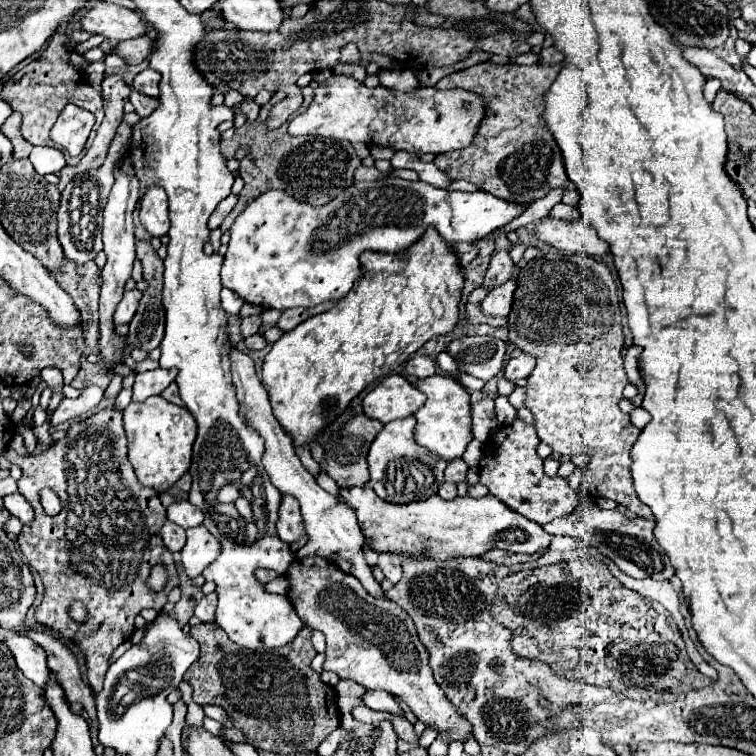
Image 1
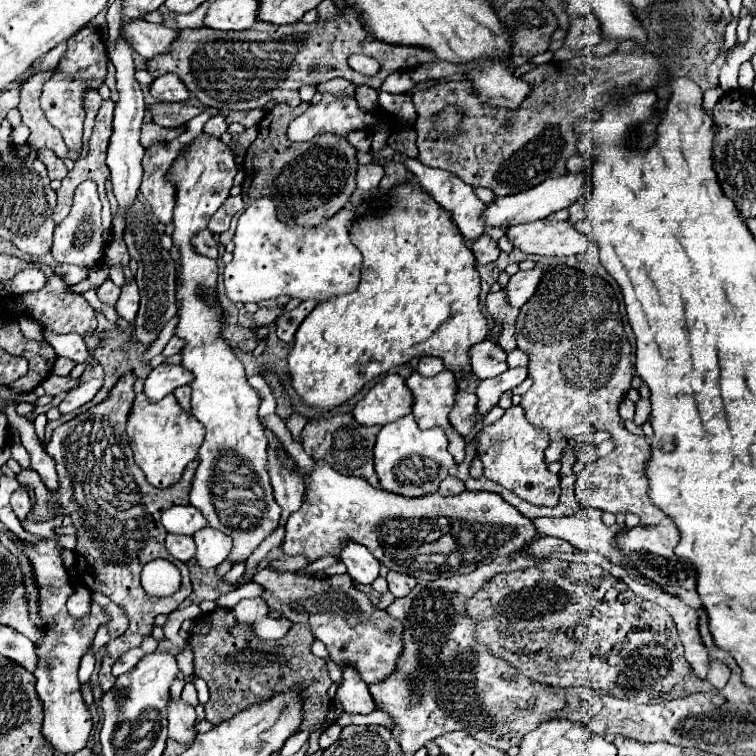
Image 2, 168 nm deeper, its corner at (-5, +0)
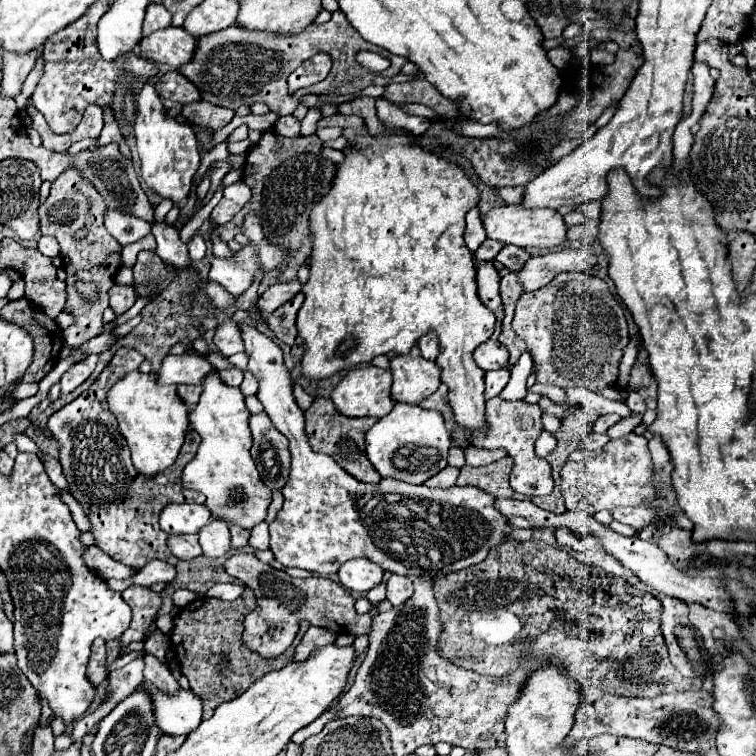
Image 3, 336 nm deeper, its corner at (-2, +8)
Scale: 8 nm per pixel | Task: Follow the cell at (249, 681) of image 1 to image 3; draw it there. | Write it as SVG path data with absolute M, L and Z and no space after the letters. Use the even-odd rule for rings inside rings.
M245 588L241 598L233 600L233 602L223 602L223 600L205 598L205 596L195 598L191 604L181 608L181 612L173 620L175 630L169 636L171 650L181 664L181 672L189 678L191 690L203 700L203 718L211 718L211 714L215 712L215 708L221 702L229 702L229 700L237 698L247 686L251 686L263 674L289 664L289 660L295 652L295 646L289 646L285 650L285 654L267 660L267 658L257 656L253 650L249 650L243 644L243 640L241 640L243 620L253 608L255 608L255 594L253 594L253 590ZM221 654L227 654L227 658L229 658L227 670L217 670L217 666L223 658Z

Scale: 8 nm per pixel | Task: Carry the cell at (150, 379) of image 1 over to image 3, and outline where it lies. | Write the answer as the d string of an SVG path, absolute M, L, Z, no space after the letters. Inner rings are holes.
M183 354L183 356L167 356L159 370L159 384L201 384L205 374L211 374L215 368L197 354Z

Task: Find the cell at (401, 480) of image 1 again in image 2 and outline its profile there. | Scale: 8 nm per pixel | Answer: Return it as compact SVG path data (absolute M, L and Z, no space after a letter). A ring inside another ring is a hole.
M408 414L392 424L382 426L382 430L378 432L374 446L374 466L380 486L384 490L408 498L418 498L436 492L440 482L450 474L456 462L448 452L448 440L444 436L444 430L420 430L414 422L414 416Z

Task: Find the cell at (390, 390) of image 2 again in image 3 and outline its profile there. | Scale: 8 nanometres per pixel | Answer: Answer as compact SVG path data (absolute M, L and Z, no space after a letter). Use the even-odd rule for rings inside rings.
M375 366L349 370L331 392L339 414L383 418L393 408L391 372Z

